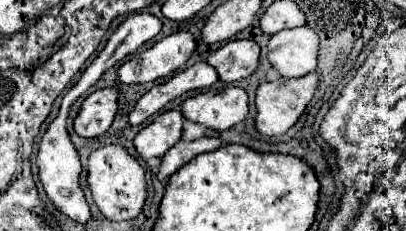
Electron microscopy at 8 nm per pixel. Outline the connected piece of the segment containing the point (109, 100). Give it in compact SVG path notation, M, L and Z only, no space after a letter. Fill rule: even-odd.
M117 84L89 94L83 100L81 110L75 118L75 132L83 138L95 138L105 134L117 114L117 98L119 98Z

